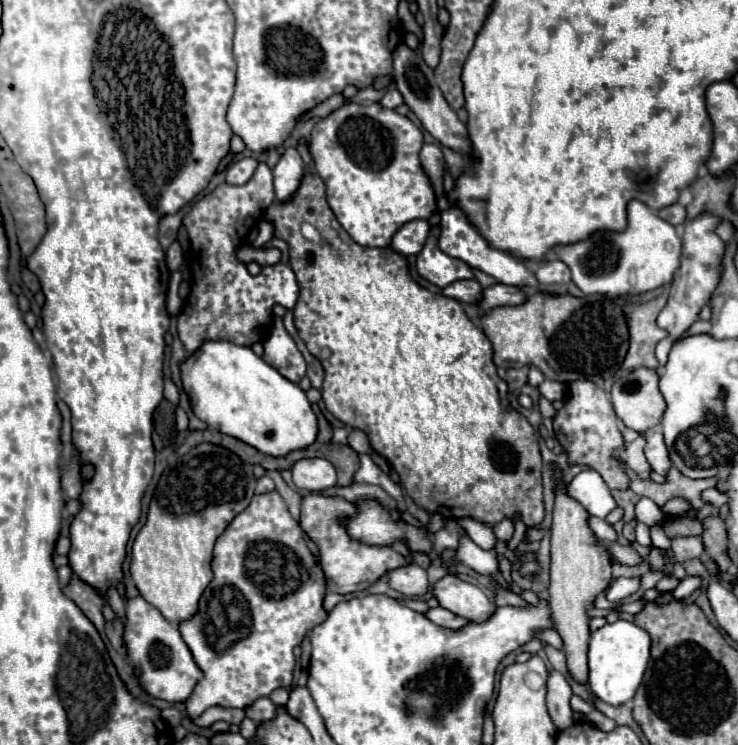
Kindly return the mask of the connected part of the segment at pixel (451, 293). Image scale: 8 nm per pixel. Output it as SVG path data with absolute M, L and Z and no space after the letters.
M466 279L466 281L454 281L452 285L448 285L442 291L446 297L452 297L456 301L462 303L478 303L478 299L482 299L482 287L478 281L474 279Z

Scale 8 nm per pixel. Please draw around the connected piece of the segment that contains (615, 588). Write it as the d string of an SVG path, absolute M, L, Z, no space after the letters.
M621 577L612 581L612 585L610 585L610 589L606 591L606 595L608 595L610 601L620 601L620 599L626 599L626 597L630 597L632 593L636 593L636 591L638 591L638 585L640 585L638 579Z

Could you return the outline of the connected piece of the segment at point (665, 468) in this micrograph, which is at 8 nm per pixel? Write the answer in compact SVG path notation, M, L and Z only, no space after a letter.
M654 429L646 435L646 447L644 447L644 453L646 453L646 459L650 463L650 467L660 473L660 475L668 475L672 463L670 463L670 455L666 451L666 445L664 445L664 437L662 437L662 429Z

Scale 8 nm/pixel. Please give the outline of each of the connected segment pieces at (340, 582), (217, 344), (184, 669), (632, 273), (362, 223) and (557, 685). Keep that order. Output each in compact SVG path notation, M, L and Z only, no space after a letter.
M308 495L302 499L302 517L300 525L306 531L306 535L314 541L314 545L320 551L322 571L326 577L326 585L332 593L356 593L368 589L372 583L376 583L386 571L404 567L408 561L404 555L396 553L392 547L370 547L360 541L352 541L342 527L342 519L356 513L356 507L350 501L338 499L338 497L322 497L322 495Z
M206 341L180 363L180 377L198 419L266 455L278 457L308 447L318 435L316 415L304 391L282 377L250 347L240 347L230 341Z
M140 595L126 601L124 643L128 649L130 665L138 669L138 683L150 697L168 703L184 703L192 695L198 679L202 677L200 667L184 643L178 625L166 621L164 615Z
M632 199L628 203L628 227L620 233L616 231L596 231L588 239L570 243L570 245L556 245L554 253L556 259L568 265L572 281L584 295L610 295L610 297L620 297L620 295L640 295L646 291L654 291L666 283L672 281L676 269L680 267L680 251L682 251L682 241L676 235L676 229L658 217L658 213L650 207L646 207L642 201Z
M344 103L340 109L332 111L314 125L310 153L316 163L316 173L324 179L330 209L356 243L366 247L388 247L394 233L404 223L428 219L436 211L434 189L418 161L422 145L422 131L408 117L402 117L394 109L386 109L380 103Z
M548 671L548 695L546 707L558 729L566 729L572 725L572 709L570 709L572 689L562 673Z

